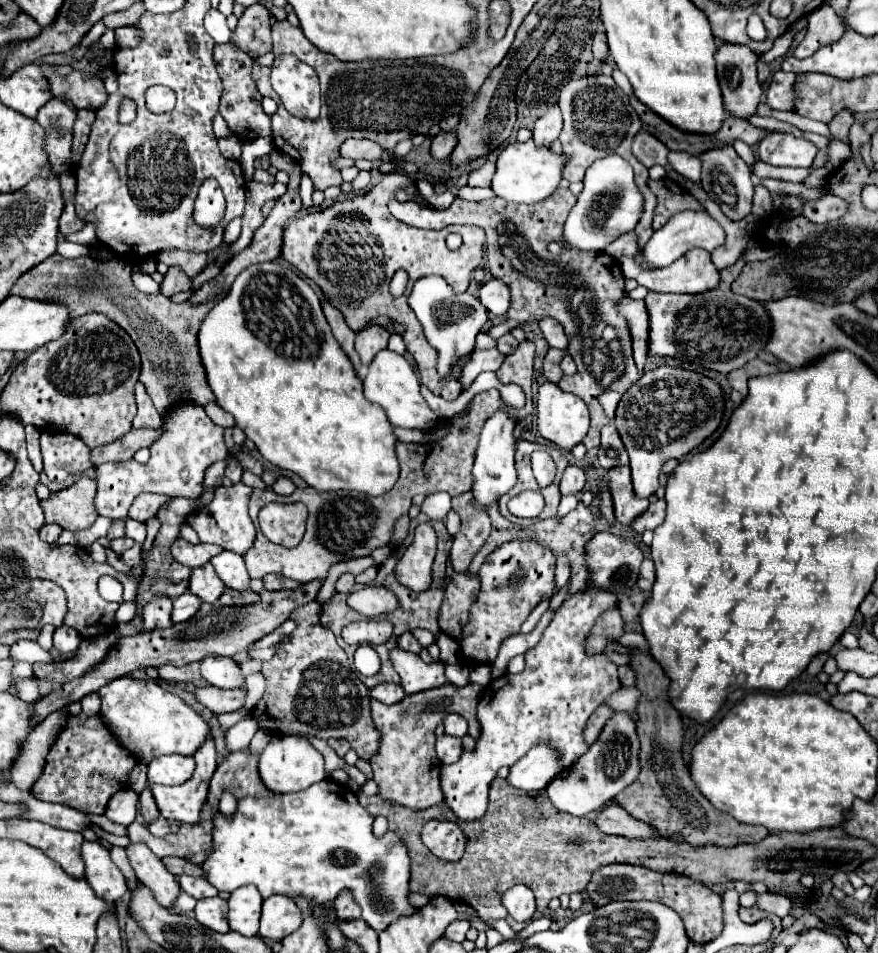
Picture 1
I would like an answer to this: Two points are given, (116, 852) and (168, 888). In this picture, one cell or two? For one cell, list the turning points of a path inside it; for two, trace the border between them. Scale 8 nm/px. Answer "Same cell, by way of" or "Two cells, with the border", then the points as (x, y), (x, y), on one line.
Two cells, with the border (126, 849), (129, 863), (131, 864), (133, 871), (135, 872), (135, 879), (138, 880), (138, 882)

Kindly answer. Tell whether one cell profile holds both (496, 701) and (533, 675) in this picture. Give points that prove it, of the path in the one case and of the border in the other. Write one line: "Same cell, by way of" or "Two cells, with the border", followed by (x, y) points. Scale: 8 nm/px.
Same cell, by way of (518, 685)

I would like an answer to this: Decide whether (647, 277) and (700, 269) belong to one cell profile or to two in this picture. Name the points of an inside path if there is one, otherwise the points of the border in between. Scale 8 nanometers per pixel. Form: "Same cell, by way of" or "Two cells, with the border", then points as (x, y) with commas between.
Same cell, by way of (674, 272)

